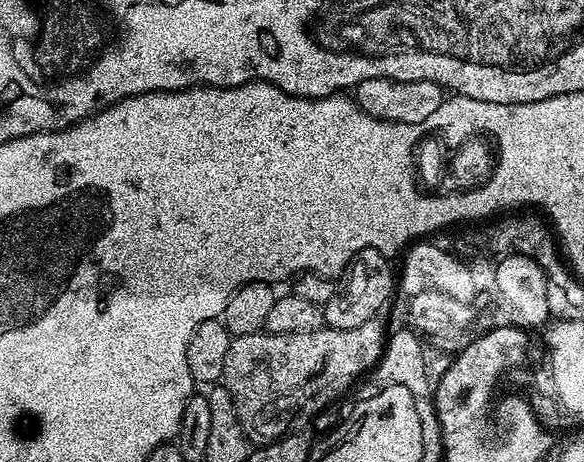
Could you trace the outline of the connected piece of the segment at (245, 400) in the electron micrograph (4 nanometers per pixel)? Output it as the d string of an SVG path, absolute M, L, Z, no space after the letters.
M373 320L349 330L302 332L301 334L269 334L261 332L232 339L226 352L226 368L222 385L230 392L238 420L249 443L265 446L276 438L286 436L295 426L312 422L321 411L327 411L335 394L344 394L357 385L364 373L371 371L384 353L386 330Z

